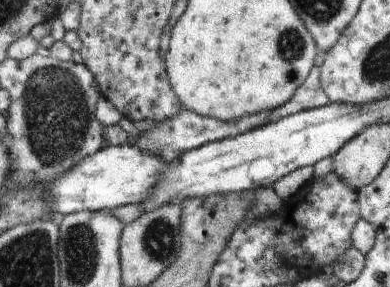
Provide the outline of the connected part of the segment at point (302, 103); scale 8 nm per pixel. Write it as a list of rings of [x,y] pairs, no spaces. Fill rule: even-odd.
[[[316,66],[314,72],[310,73],[306,84],[303,84],[297,90],[292,99],[287,104],[269,113],[267,122],[277,121],[277,119],[281,119],[281,117],[286,117],[287,115],[311,109],[319,109],[319,107],[329,105],[330,101],[323,92],[319,77],[320,67]]]

